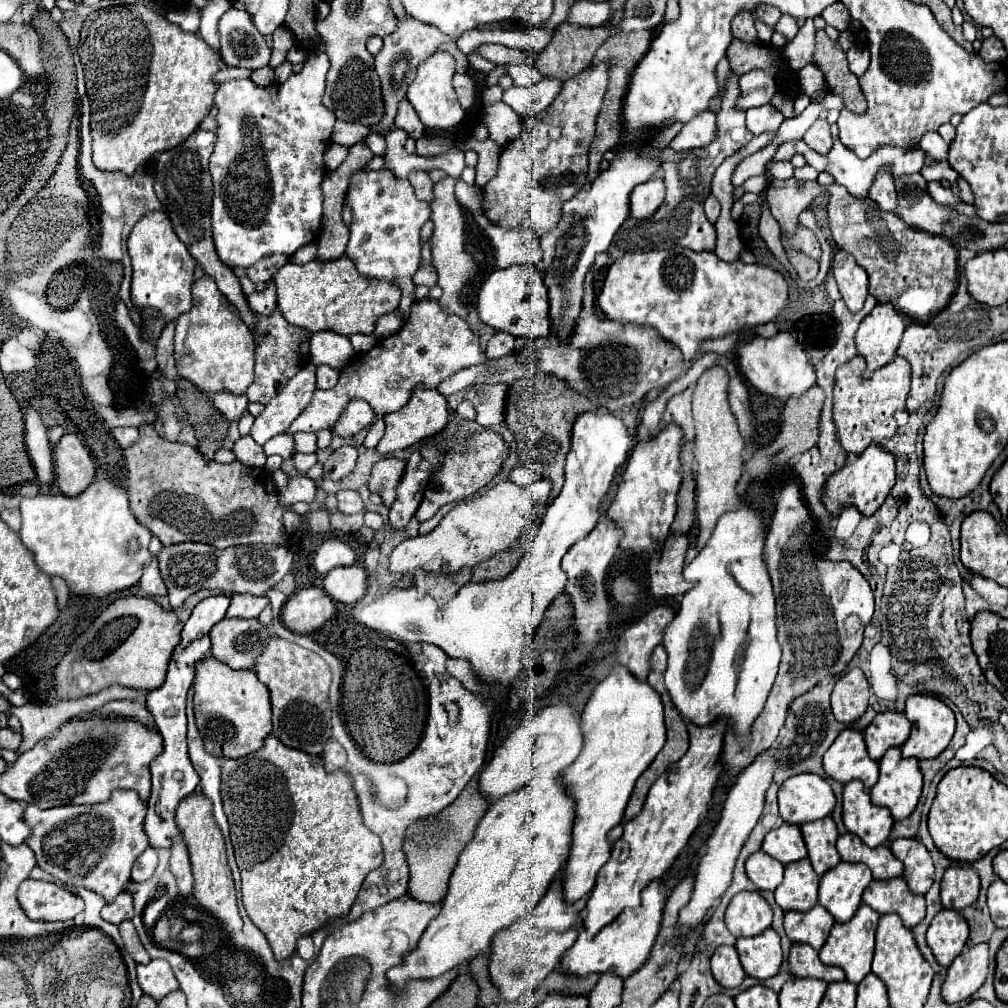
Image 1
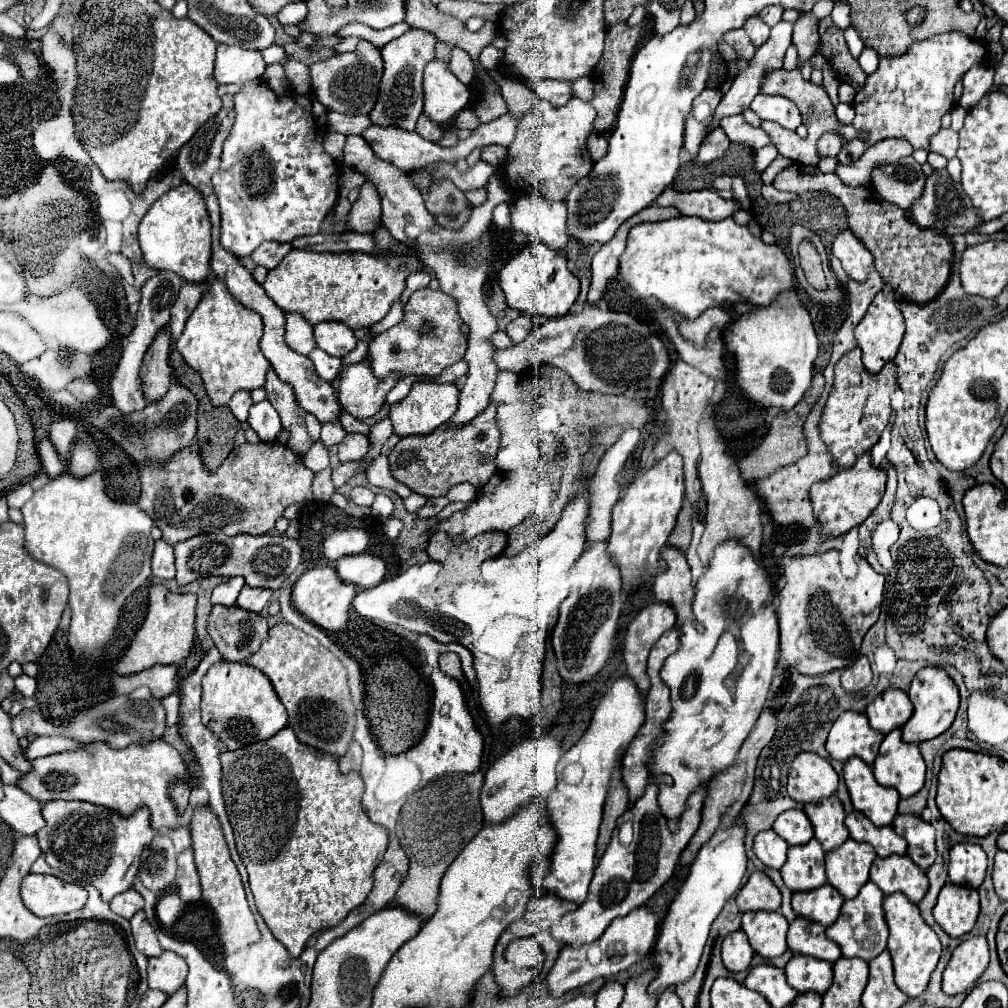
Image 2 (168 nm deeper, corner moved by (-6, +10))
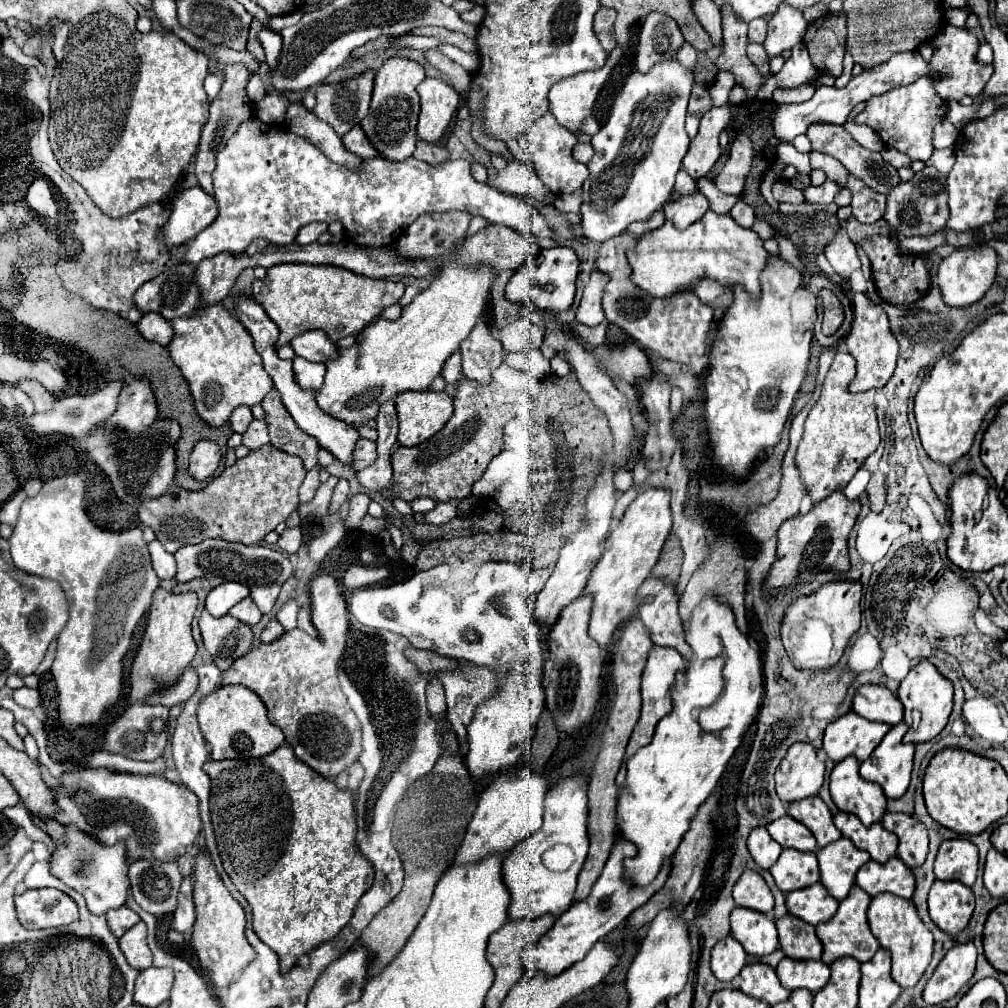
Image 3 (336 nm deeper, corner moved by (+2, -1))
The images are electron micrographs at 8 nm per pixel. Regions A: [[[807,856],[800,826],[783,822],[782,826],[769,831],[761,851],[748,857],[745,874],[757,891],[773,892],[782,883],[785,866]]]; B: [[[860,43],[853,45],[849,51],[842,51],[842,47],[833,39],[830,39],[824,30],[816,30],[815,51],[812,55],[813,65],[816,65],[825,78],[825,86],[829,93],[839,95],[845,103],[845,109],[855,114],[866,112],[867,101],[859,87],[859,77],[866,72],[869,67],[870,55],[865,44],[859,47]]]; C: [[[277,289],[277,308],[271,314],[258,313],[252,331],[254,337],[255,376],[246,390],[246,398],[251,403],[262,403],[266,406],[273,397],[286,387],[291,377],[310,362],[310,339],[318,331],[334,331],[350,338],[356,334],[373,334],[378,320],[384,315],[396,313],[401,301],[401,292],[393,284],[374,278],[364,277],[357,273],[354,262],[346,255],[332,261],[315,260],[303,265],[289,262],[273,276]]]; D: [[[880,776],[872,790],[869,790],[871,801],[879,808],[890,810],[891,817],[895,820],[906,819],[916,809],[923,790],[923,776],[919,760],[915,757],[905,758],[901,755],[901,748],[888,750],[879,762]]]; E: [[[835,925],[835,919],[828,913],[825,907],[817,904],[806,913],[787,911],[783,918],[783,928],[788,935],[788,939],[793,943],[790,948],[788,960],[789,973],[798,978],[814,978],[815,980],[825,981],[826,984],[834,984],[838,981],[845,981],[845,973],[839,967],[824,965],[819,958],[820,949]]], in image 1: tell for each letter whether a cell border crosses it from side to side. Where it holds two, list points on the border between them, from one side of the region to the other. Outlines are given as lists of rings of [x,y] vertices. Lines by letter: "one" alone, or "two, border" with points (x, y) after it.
A: two, border (761, 850), (773, 858), (784, 866)
B: two, border (846, 52), (847, 65), (858, 78)
C: two, border (277, 308), (291, 324), (306, 328), (312, 333)
D: one
E: two, border (793, 944), (805, 943), (819, 951)

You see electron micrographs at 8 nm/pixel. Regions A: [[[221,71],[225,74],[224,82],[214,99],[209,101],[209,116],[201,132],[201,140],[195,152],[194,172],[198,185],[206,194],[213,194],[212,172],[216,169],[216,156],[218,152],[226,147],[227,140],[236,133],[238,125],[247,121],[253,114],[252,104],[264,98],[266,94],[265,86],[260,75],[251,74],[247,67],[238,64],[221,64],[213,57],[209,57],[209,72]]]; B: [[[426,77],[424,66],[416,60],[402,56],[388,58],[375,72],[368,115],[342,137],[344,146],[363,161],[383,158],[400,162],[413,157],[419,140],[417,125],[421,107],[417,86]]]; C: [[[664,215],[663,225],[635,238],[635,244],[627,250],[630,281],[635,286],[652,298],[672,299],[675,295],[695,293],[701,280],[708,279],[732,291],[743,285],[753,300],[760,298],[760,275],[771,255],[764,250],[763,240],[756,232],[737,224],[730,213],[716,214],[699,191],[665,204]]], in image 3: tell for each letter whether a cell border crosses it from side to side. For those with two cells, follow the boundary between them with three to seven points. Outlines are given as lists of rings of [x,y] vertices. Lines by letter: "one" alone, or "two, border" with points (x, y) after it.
A: two, border (253, 75), (246, 84), (247, 96), (252, 103)
B: two, border (360, 125), (367, 139), (382, 157)
C: two, border (709, 209), (699, 219), (689, 223), (684, 228), (678, 228), (671, 221), (666, 221)

